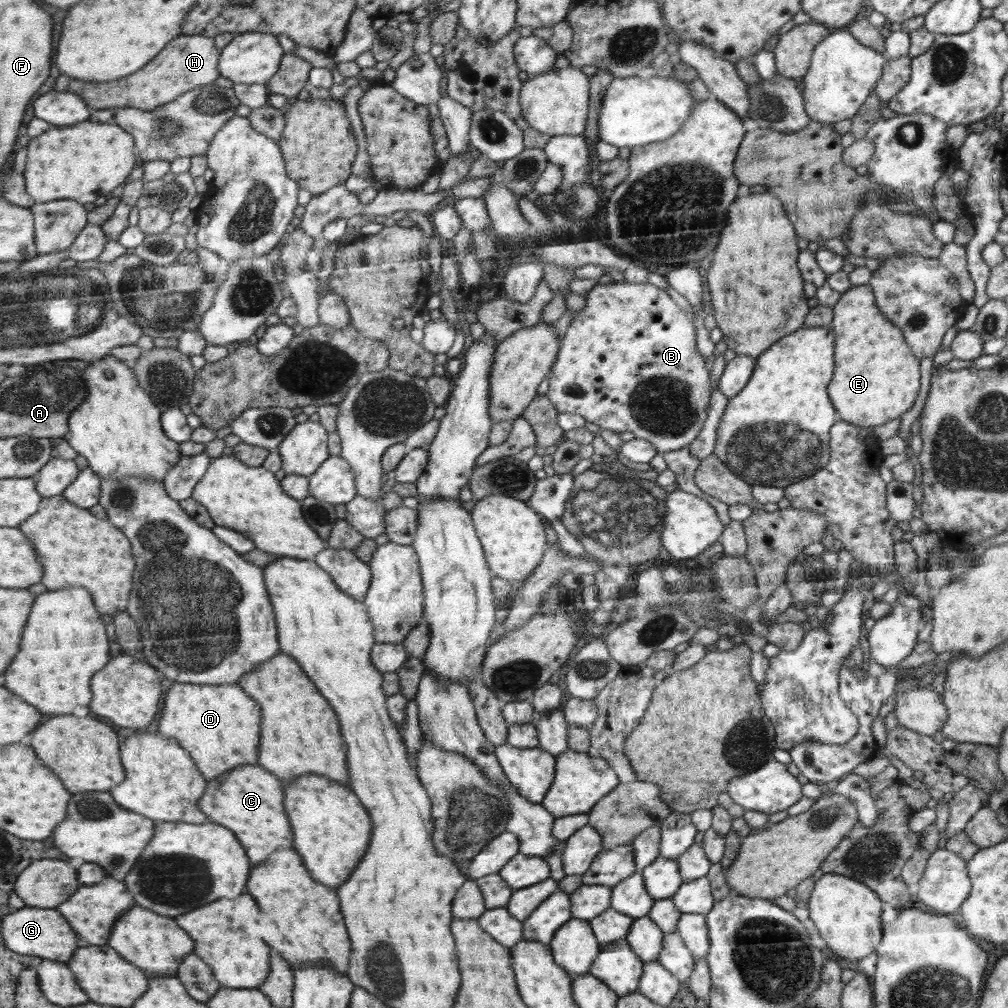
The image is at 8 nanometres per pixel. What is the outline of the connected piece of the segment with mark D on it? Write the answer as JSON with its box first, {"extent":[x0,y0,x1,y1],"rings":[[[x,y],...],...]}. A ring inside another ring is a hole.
{"extent":[159,682,262,781],"rings":[[[174,682],[165,699],[164,712],[159,725],[163,735],[176,737],[184,748],[190,750],[208,781],[229,773],[240,765],[259,764],[260,736],[262,734],[262,709],[256,700],[252,700],[241,684],[214,685],[207,683],[192,684]]]}

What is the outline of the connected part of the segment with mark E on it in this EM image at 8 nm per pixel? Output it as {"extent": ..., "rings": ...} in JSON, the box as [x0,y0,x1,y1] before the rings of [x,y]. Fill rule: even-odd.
{"extent":[827,284,920,427],"rings":[[[870,284],[841,293],[832,310],[836,374],[827,392],[840,408],[840,419],[875,427],[902,417],[920,388],[918,357],[912,355],[902,330],[880,312]]]}

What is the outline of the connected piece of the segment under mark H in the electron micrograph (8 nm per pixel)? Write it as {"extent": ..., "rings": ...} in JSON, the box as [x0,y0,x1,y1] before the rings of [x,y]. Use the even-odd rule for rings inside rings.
{"extent":[70,35,222,111],"rings":[[[182,35],[172,40],[144,72],[138,72],[136,76],[128,76],[124,80],[116,82],[86,82],[86,80],[74,80],[70,84],[70,92],[76,92],[92,104],[92,108],[108,110],[108,108],[134,107],[144,111],[155,110],[165,104],[174,102],[180,96],[209,84],[220,78],[220,59],[222,50],[218,48],[215,38],[204,35]]]}

